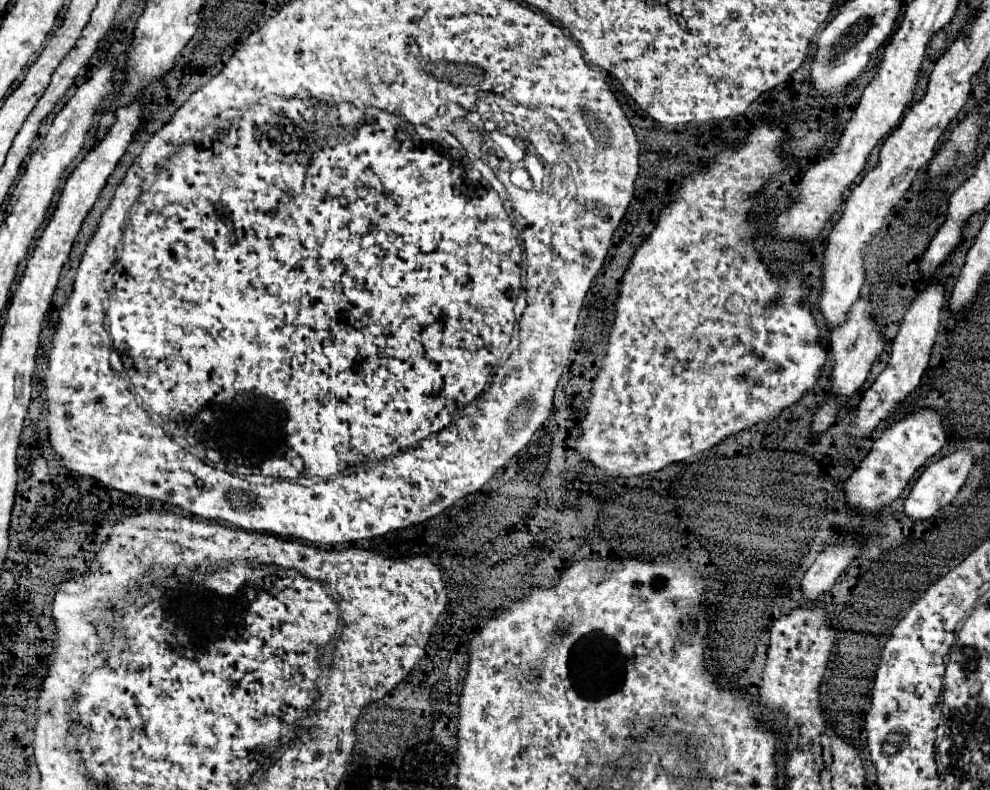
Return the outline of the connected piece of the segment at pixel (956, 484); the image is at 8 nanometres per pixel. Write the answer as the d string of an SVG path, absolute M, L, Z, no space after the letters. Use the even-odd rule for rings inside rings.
M966 449L964 451L954 451L946 457L942 457L940 461L928 465L922 471L922 475L918 477L918 481L914 483L914 487L912 487L910 495L906 497L906 501L904 501L904 513L908 515L908 519L912 519L914 523L922 523L926 519L936 517L942 511L942 507L946 507L956 497L956 493L964 485L972 465L974 465L974 457Z

